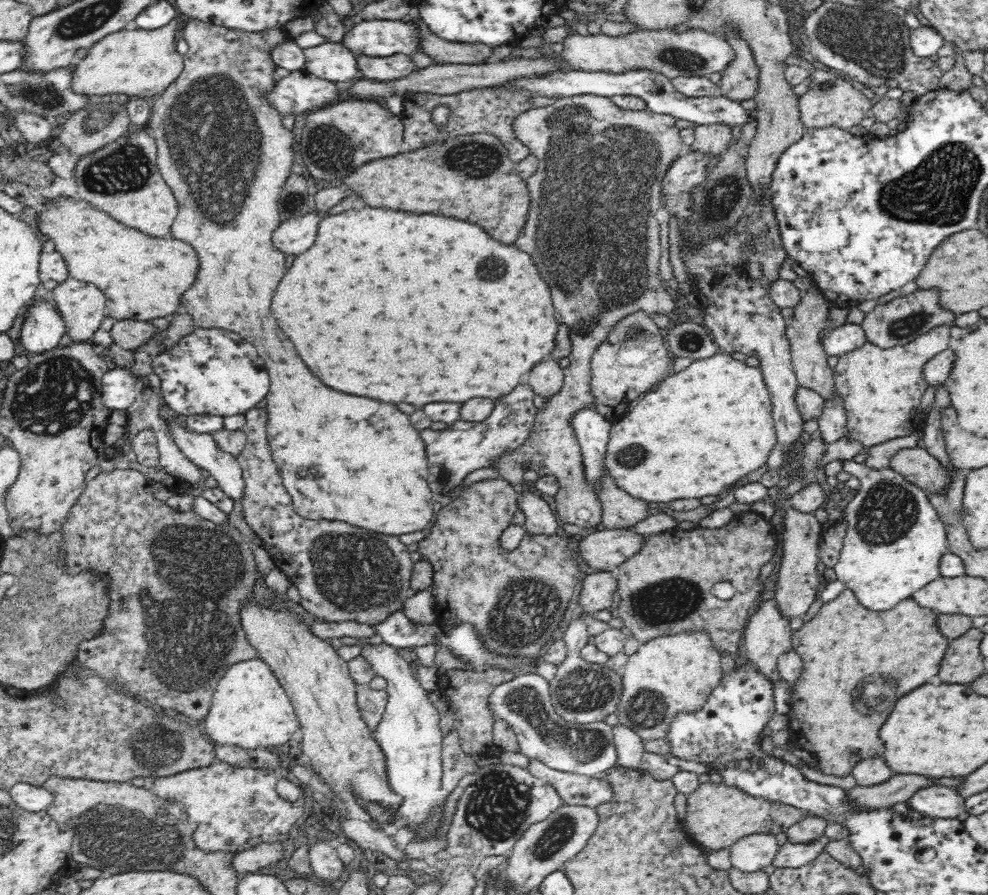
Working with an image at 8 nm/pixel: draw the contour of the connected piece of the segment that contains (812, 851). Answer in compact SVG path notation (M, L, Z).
M822 835L820 838L809 843L787 843L779 846L778 852L772 864L778 868L800 868L800 866L812 862L818 854L826 851L826 844L831 838Z

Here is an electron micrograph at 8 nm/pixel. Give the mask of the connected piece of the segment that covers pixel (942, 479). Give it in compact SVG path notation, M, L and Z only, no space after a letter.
M920 445L902 449L894 454L890 468L896 470L909 482L923 489L926 493L944 493L953 482L951 472Z

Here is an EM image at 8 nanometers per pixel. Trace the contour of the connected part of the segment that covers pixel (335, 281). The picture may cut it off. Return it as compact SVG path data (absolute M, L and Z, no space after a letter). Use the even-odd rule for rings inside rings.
M370 206L362 210L346 210L336 216L326 216L320 222L316 244L308 252L300 254L282 278L272 300L272 314L278 320L278 326L294 342L296 352L302 356L302 360L330 388L346 394L368 396L382 402L408 402L414 406L424 406L428 402L466 402L476 396L500 398L514 390L514 386L520 384L522 376L528 374L538 362L546 360L546 356L554 350L554 340L558 334L550 290L540 278L528 254L516 250L514 246L496 242L480 226L464 220L440 214L412 214Z

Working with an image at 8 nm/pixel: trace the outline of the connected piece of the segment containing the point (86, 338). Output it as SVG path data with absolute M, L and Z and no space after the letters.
M68 276L53 288L55 309L64 321L66 333L75 342L91 342L93 334L108 316L104 293L92 283Z

